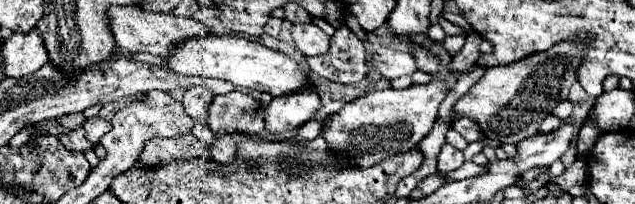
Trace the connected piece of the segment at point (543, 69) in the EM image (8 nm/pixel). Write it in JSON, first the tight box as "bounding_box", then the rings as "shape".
{"bounding_box":[450,41,586,143],"shape":[[[562,41],[550,51],[536,53],[518,63],[488,67],[484,77],[470,87],[470,91],[456,101],[450,121],[468,117],[476,121],[486,139],[502,143],[518,143],[526,137],[536,135],[546,115],[568,97],[568,89],[576,83],[576,69],[586,49],[578,41]]]}

